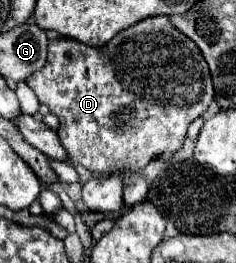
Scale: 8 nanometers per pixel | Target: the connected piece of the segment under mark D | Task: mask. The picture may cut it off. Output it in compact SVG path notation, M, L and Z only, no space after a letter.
M147 17L119 31L103 47L89 47L69 37L49 39L47 65L29 75L27 85L59 119L57 133L69 159L95 173L143 173L153 157L177 153L189 123L201 117L215 97L209 67L199 47L179 33L167 17Z

